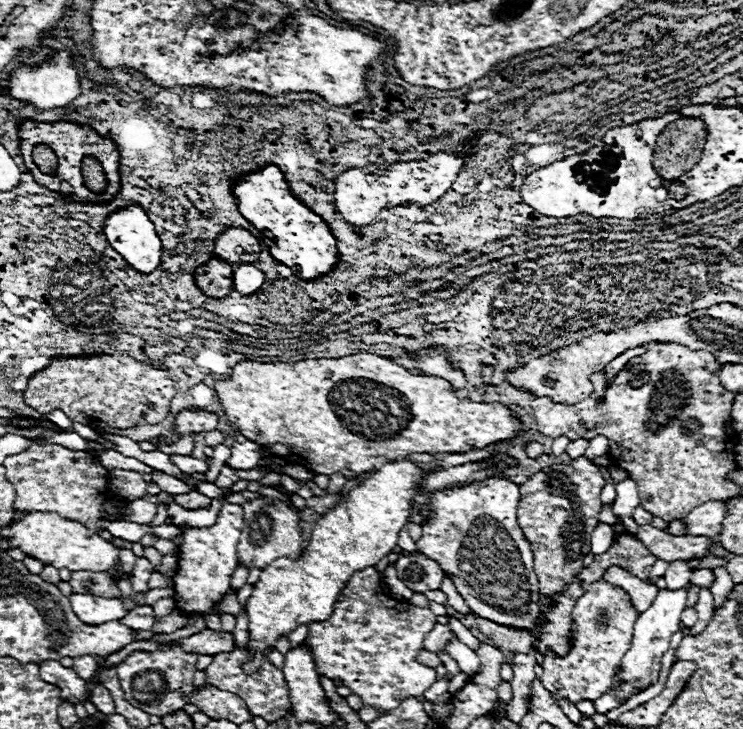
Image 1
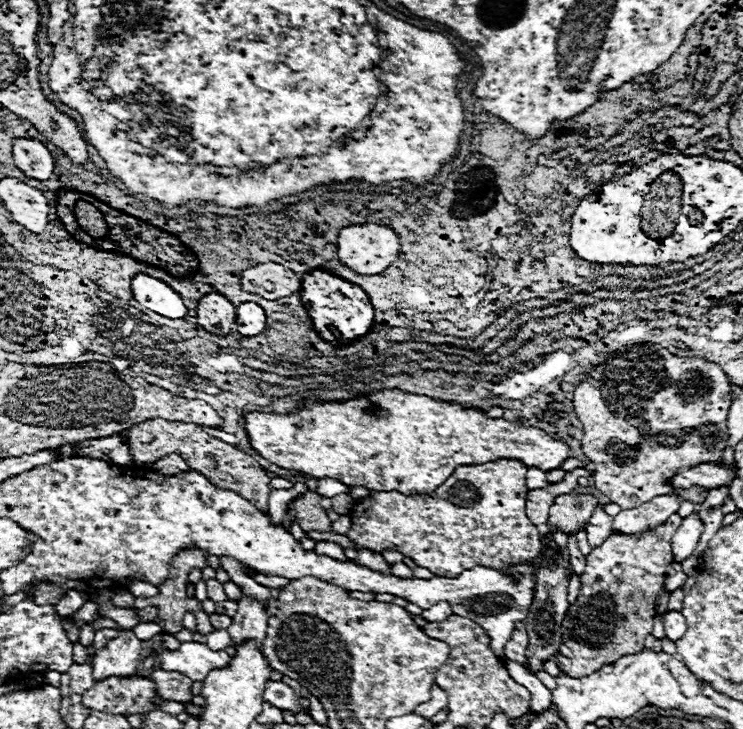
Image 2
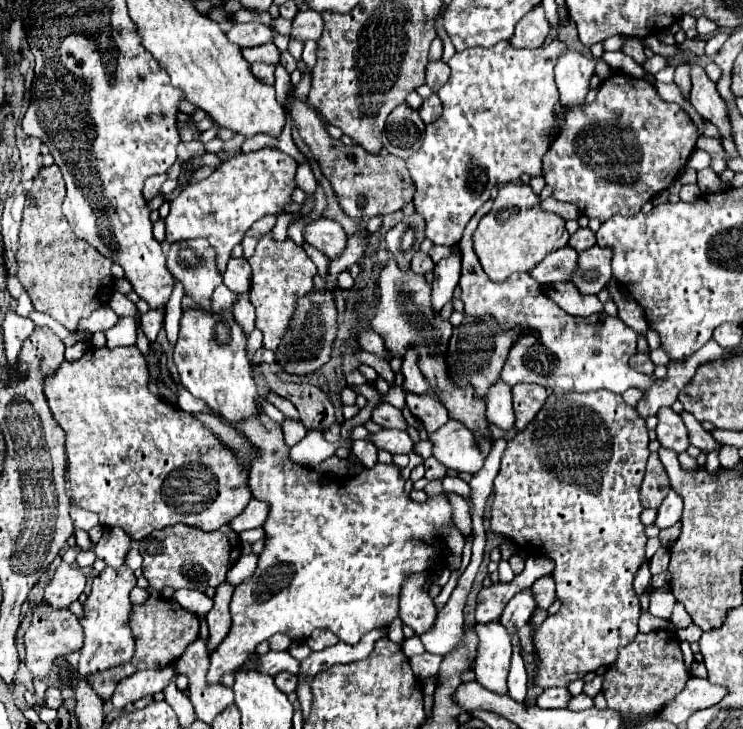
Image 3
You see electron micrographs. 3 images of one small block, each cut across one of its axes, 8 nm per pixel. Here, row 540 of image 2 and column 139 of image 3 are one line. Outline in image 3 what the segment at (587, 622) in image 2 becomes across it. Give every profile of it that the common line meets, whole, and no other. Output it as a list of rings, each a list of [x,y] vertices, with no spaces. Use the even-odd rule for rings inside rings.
[[[150,596],[142,604],[134,604],[134,612],[130,612],[130,630],[134,632],[134,656],[128,660],[128,664],[118,664],[118,668],[108,668],[106,672],[96,672],[90,676],[90,684],[94,684],[94,692],[102,696],[104,702],[110,702],[116,684],[140,670],[150,670],[150,668],[166,668],[172,662],[182,656],[188,644],[192,644],[198,638],[198,626],[200,620],[194,612],[184,610],[178,606],[174,600],[164,600],[164,598],[154,598]]]

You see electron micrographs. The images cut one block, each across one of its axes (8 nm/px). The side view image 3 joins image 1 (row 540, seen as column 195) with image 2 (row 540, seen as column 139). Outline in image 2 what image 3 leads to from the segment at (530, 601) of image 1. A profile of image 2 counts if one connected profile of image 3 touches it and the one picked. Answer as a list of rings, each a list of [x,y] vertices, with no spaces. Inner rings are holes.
[[[494,460],[482,466],[458,466],[456,472],[438,486],[438,490],[428,496],[404,496],[398,492],[372,492],[368,498],[354,502],[350,516],[352,526],[346,538],[356,548],[366,548],[372,552],[396,550],[410,558],[416,566],[428,568],[436,576],[456,578],[464,570],[472,570],[474,566],[488,566],[488,568],[504,568],[508,564],[518,564],[540,554],[540,532],[528,520],[524,512],[526,502],[526,466],[518,460]]]

